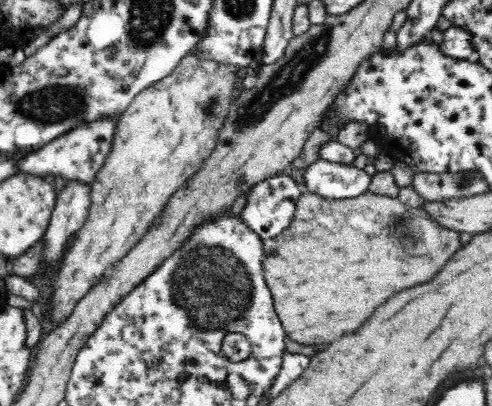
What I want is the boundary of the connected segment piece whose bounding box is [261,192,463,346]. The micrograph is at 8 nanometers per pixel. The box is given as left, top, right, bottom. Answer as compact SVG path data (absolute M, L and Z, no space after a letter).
M303 192L296 201L290 226L276 236L261 240L264 282L272 294L274 310L282 322L286 338L303 346L313 346L329 344L348 332L354 332L374 312L376 306L384 304L400 290L428 282L442 264L463 246L459 243L458 232L442 230L440 246L432 254L410 256L398 244L394 244L390 236L354 230L368 230L368 220L372 220L368 214L370 204L396 204L392 202L394 199L370 192L341 199L328 199Z

